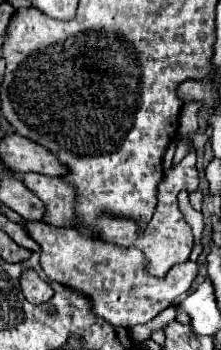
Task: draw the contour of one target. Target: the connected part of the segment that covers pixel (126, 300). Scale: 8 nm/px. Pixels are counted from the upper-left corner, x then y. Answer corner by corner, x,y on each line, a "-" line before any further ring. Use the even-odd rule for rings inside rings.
26,220
24,230
42,248
40,264
46,276
90,298
92,314
98,314
112,326
130,328
134,324
144,324
152,320
158,312
168,308
176,296
190,288
198,272
196,262
188,260
172,266
166,276
156,278
148,272
146,256
138,248
124,250
102,240
86,240
74,228
58,228
42,220

